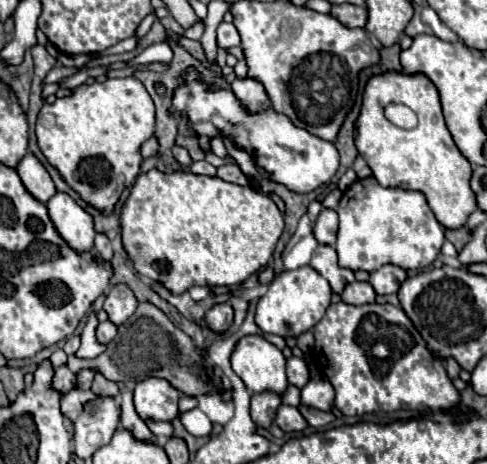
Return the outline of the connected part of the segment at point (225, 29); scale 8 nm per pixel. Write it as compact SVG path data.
M221 22L219 28L217 28L217 44L219 44L219 48L239 46L241 40L239 40L237 28L233 24L229 24L229 22Z

